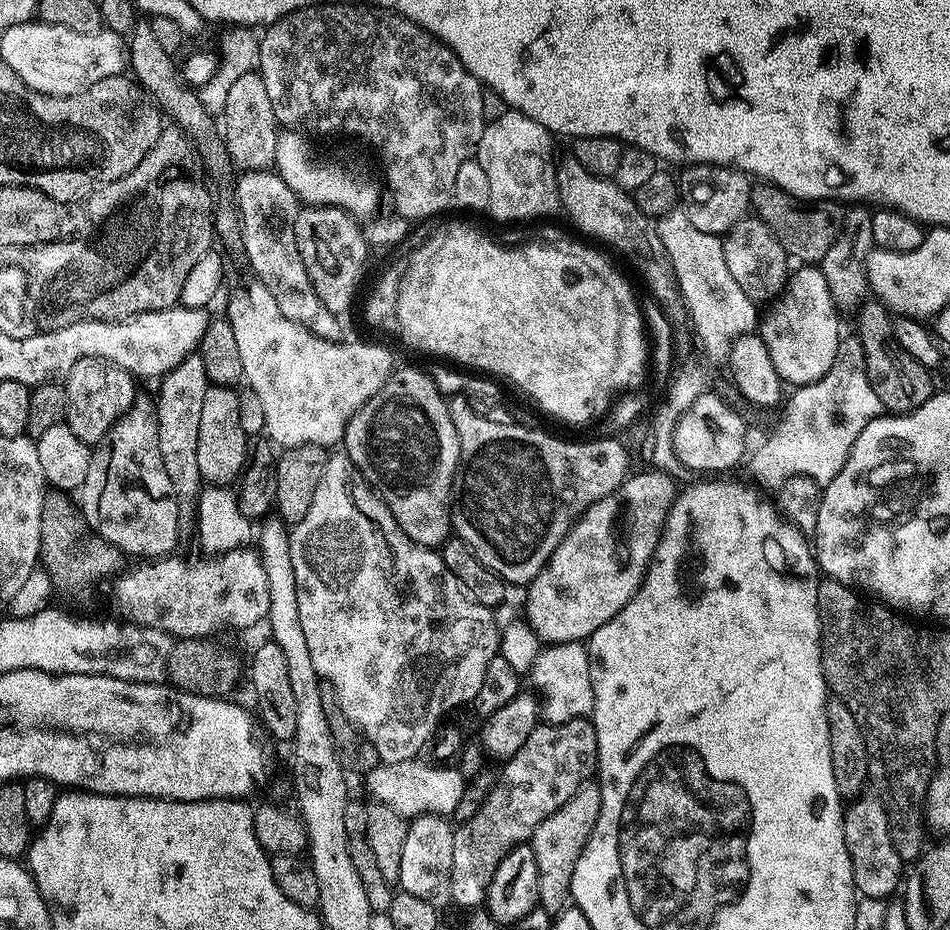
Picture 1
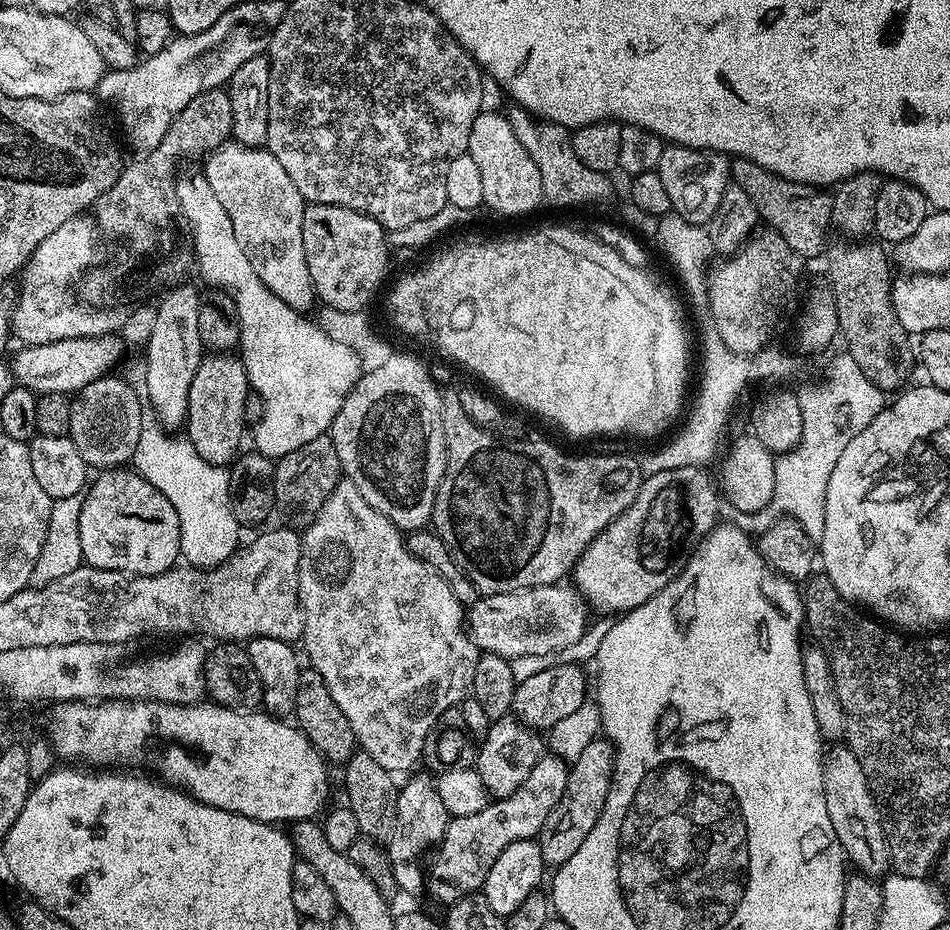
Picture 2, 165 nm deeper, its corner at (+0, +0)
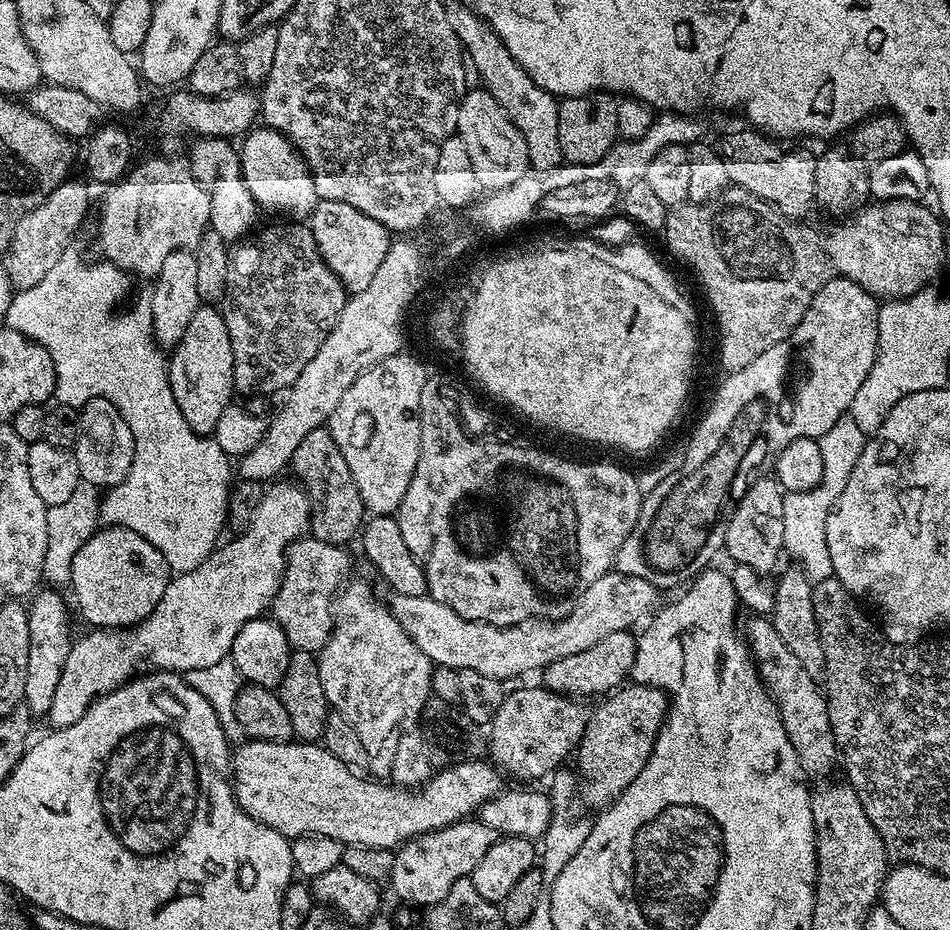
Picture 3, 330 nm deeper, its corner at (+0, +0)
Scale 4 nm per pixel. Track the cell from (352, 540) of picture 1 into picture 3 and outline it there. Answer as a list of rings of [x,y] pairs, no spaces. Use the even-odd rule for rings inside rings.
[[[351,584],[339,593],[335,601],[332,637],[318,653],[322,690],[329,705],[339,712],[342,718],[346,718],[346,722],[350,722],[354,730],[358,730],[358,739],[366,749],[366,768],[373,772],[369,773],[376,778],[388,778],[392,774],[398,740],[415,725],[412,723],[423,714],[424,707],[427,706],[428,700],[430,701],[434,665],[431,658],[406,634],[391,607],[385,601],[383,604],[382,601],[376,600],[370,585]]]

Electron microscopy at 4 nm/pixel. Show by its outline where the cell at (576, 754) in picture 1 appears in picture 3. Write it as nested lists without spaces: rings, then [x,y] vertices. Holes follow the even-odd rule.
[[[479,818],[459,820],[450,826],[418,834],[395,849],[390,888],[396,891],[398,899],[408,904],[431,906],[442,902],[454,882],[471,877],[478,862],[482,862],[486,850],[494,846],[497,838],[495,830],[483,824]]]

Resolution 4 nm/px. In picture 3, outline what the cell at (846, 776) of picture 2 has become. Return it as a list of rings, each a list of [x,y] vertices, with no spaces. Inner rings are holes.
[[[753,615],[746,631],[746,643],[756,661],[756,671],[760,680],[768,689],[768,695],[776,703],[780,712],[782,726],[798,754],[798,762],[805,773],[812,776],[828,776],[832,767],[838,764],[836,739],[830,726],[828,702],[821,685],[810,674],[806,674],[806,666],[798,662],[798,654],[793,654],[782,642],[778,630],[774,630],[771,619],[767,615]]]

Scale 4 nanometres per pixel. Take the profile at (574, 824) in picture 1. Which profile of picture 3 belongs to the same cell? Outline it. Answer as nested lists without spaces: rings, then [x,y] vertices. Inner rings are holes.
[[[628,682],[615,689],[611,694],[605,695],[597,703],[600,705],[591,709],[586,722],[586,730],[580,739],[580,747],[574,753],[574,760],[580,763],[580,768],[578,767],[578,796],[585,805],[588,803],[590,807],[596,808],[595,810],[609,807],[624,793],[626,786],[630,786],[630,782],[634,782],[634,778],[638,778],[638,774],[642,774],[642,766],[646,766],[646,762],[654,750],[654,742],[658,738],[660,728],[668,717],[669,703],[670,697],[662,689],[649,684]]]

